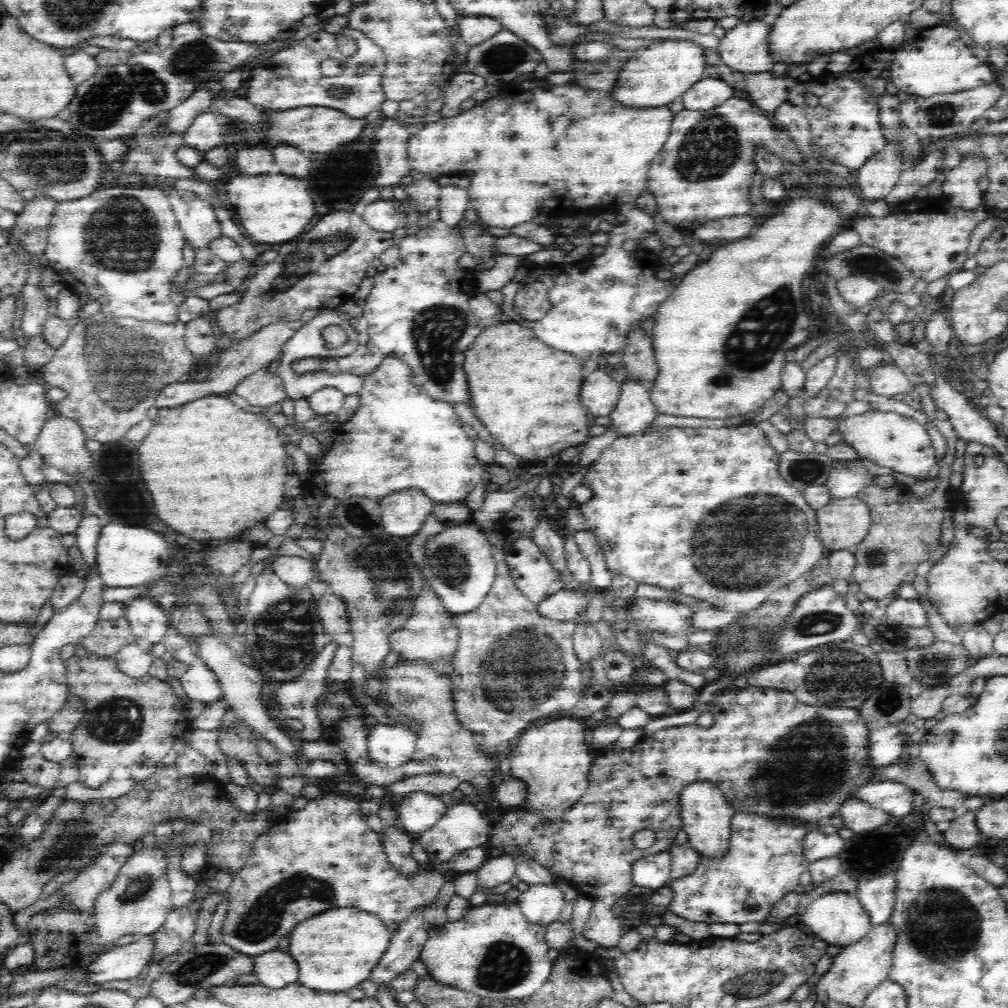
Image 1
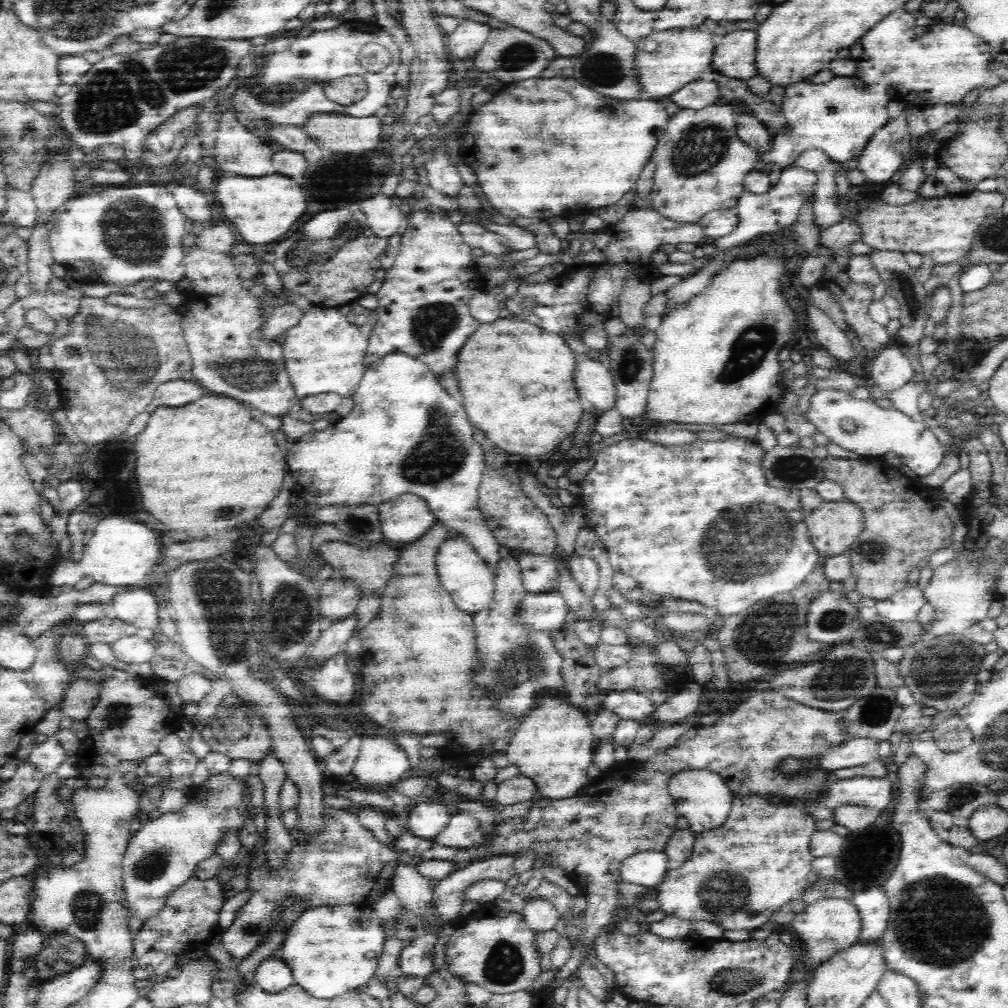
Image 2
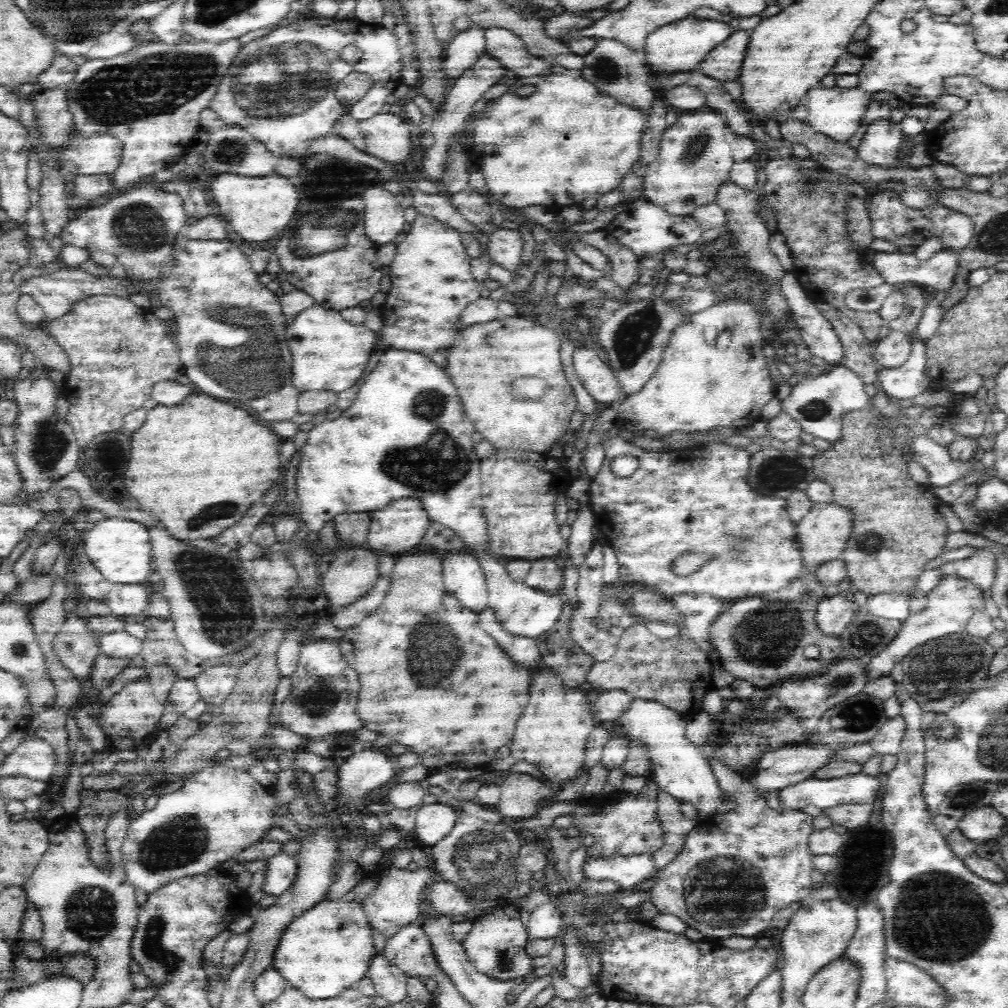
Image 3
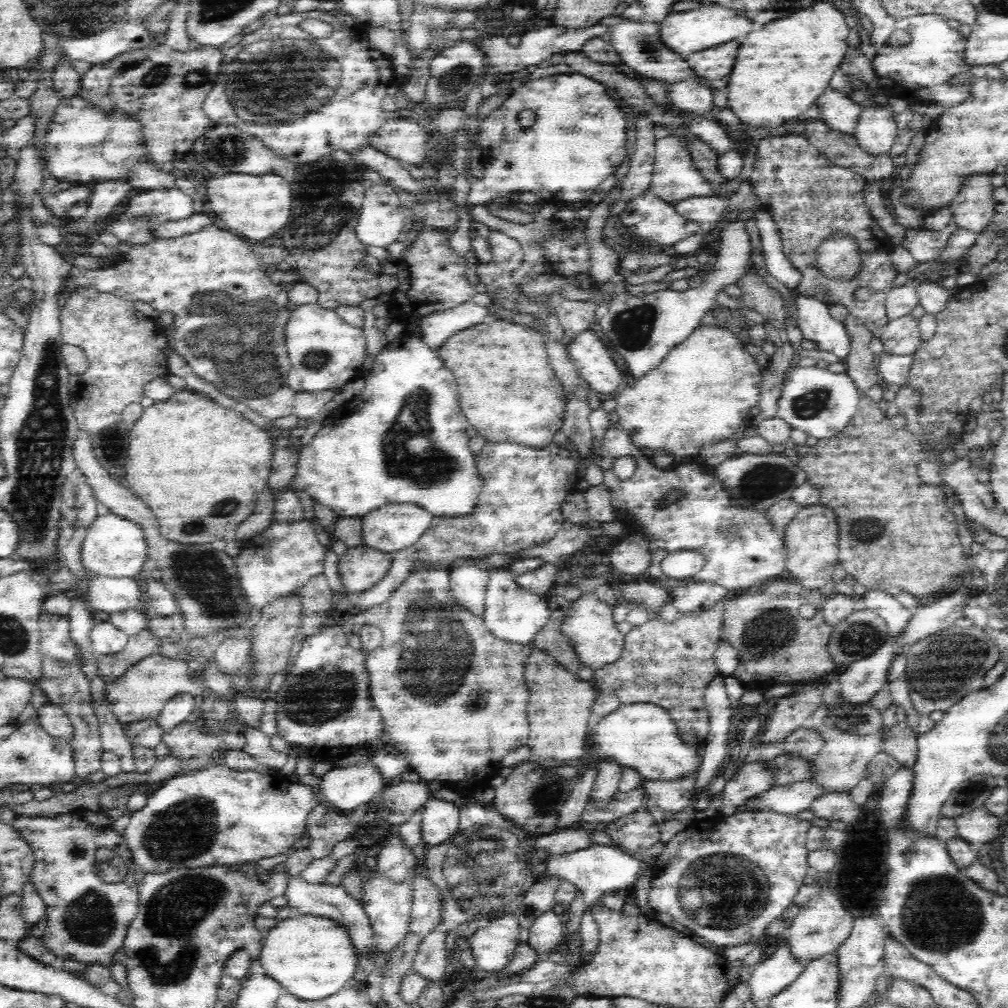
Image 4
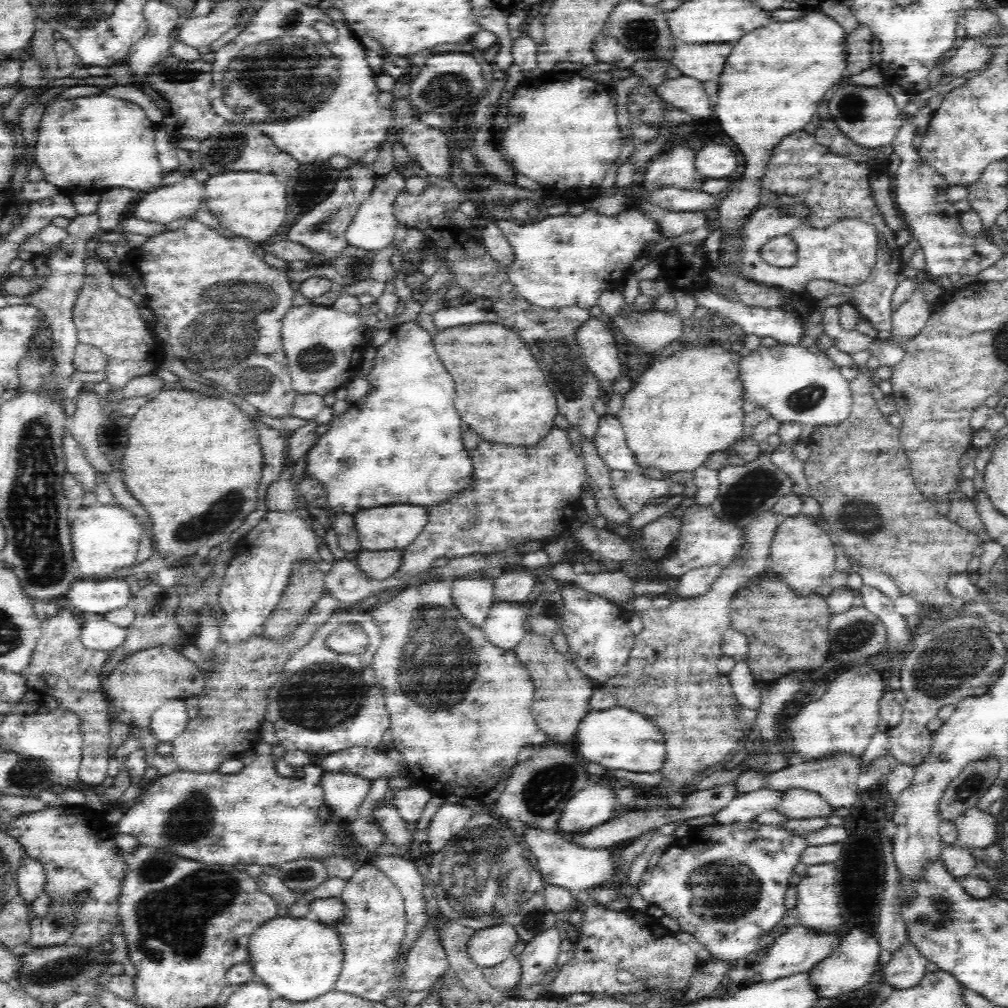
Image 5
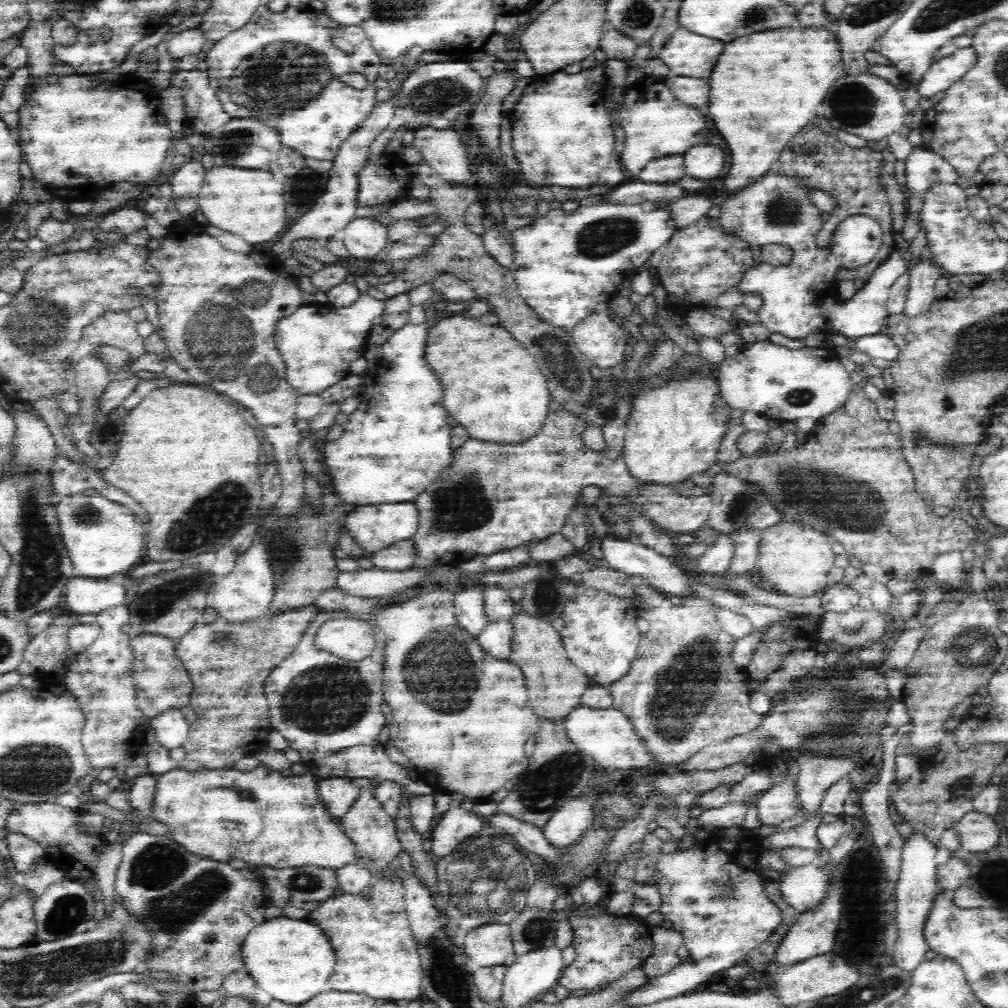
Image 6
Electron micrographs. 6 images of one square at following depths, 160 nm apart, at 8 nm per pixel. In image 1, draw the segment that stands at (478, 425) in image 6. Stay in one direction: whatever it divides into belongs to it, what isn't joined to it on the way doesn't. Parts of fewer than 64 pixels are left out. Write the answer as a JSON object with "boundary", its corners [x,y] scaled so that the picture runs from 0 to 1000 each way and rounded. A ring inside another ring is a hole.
{"boundary":[[[492,318],[483,320],[481,325],[466,347],[462,347],[460,367],[464,373],[469,407],[484,429],[520,461],[552,452],[565,442],[575,444],[583,437],[586,420],[585,412],[575,401],[575,383],[579,379],[577,359],[562,349],[542,343],[514,318]]]}

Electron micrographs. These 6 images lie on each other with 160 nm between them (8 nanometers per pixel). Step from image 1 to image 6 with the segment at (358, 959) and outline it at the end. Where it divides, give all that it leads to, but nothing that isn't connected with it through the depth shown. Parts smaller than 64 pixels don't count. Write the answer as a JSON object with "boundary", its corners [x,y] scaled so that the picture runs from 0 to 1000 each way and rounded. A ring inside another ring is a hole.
{"boundary":[[[284,909],[264,912],[260,917],[253,919],[243,931],[239,940],[243,961],[253,973],[253,977],[266,984],[272,992],[294,997],[306,994],[313,986],[325,982],[323,976],[331,966],[333,948],[328,935],[321,929],[320,923],[304,911],[298,913]]]}

